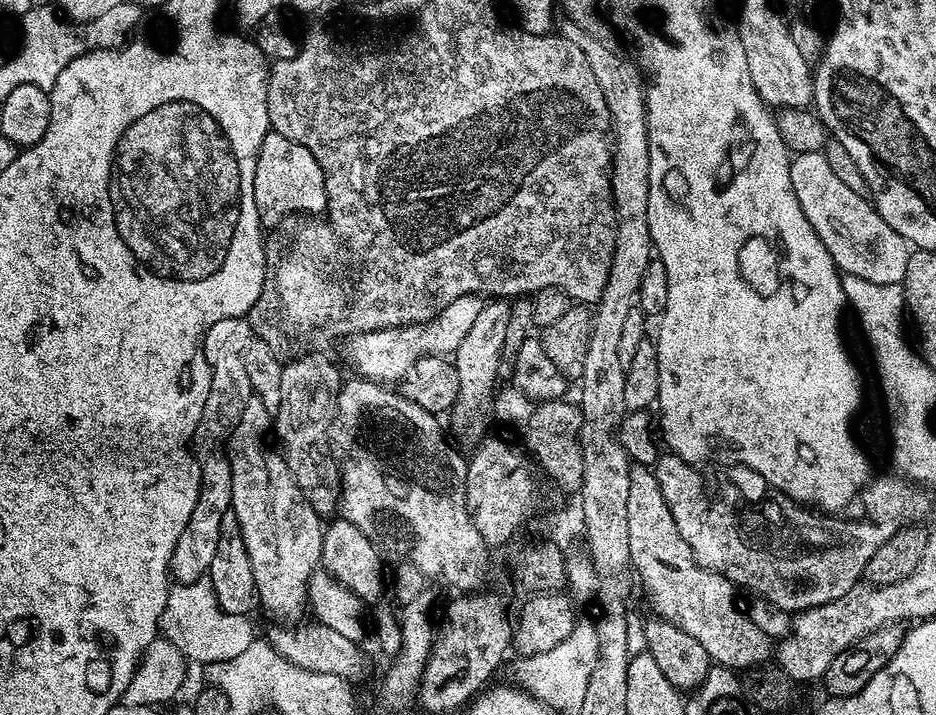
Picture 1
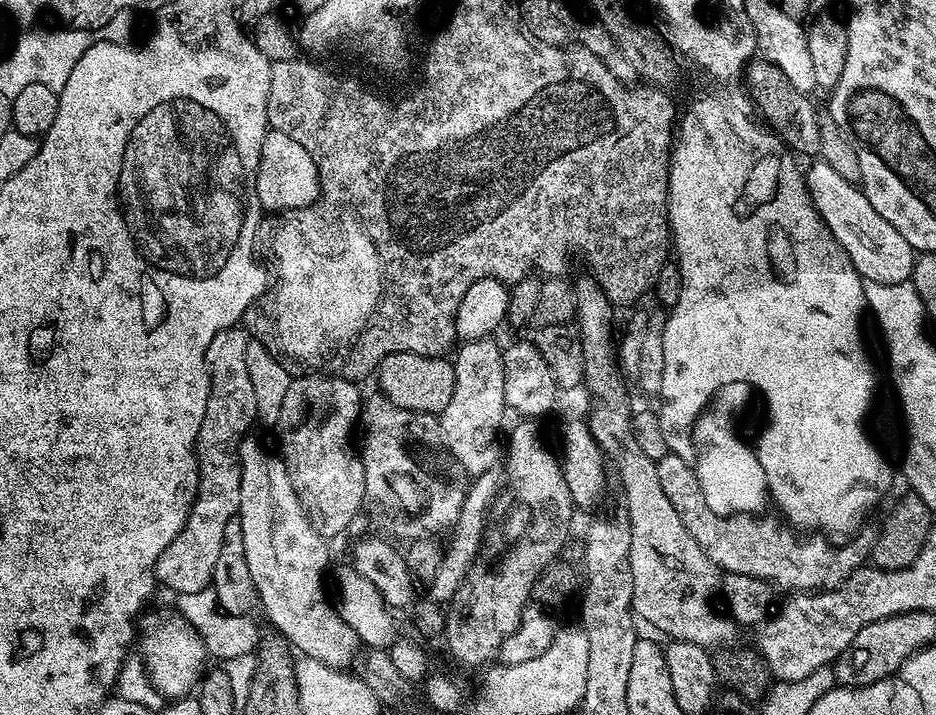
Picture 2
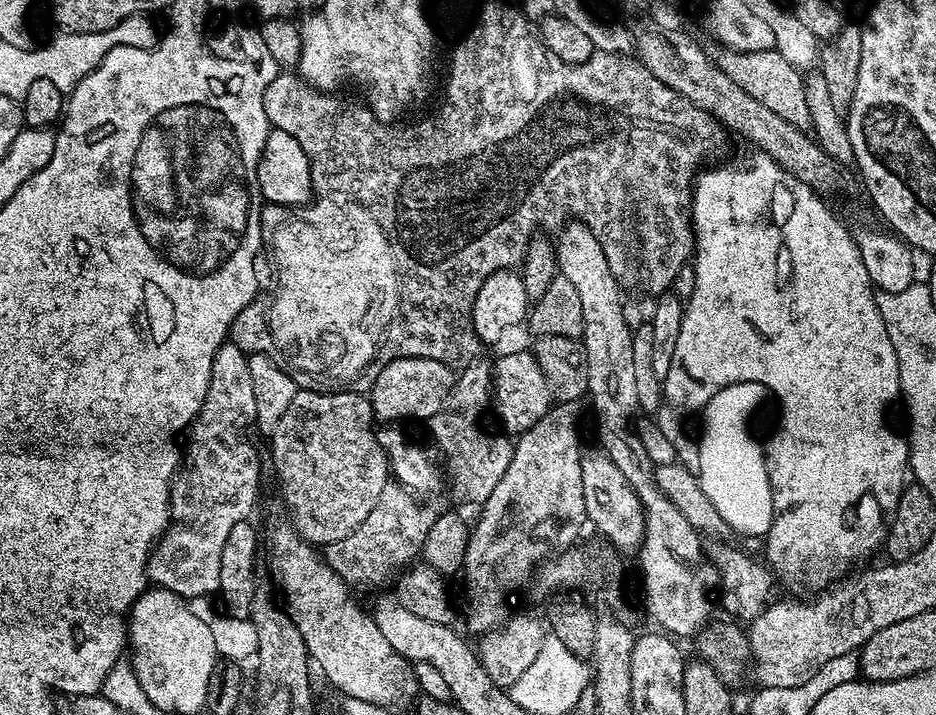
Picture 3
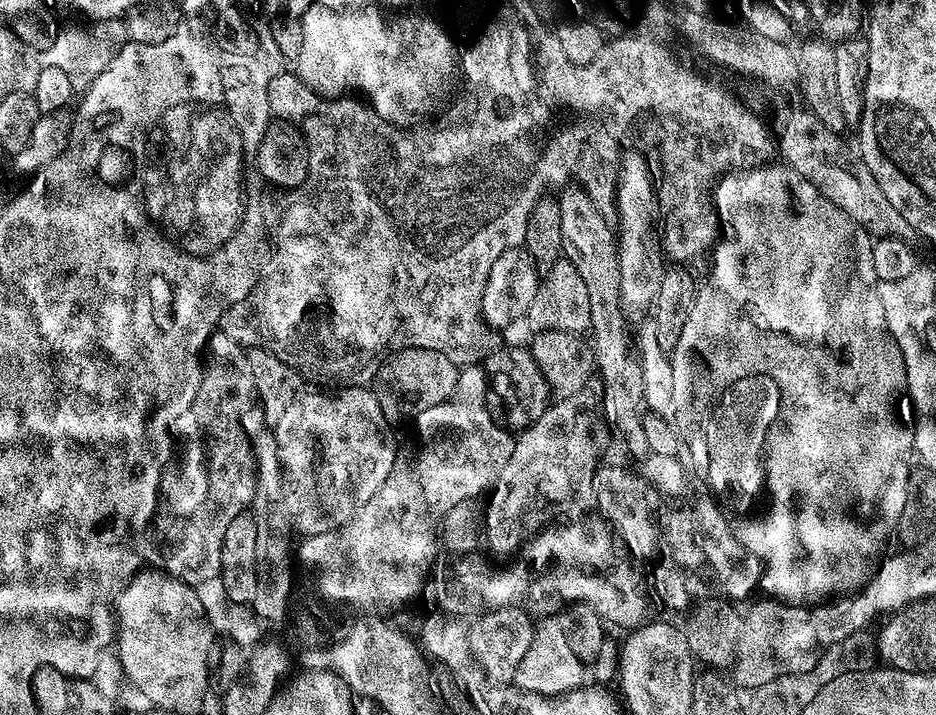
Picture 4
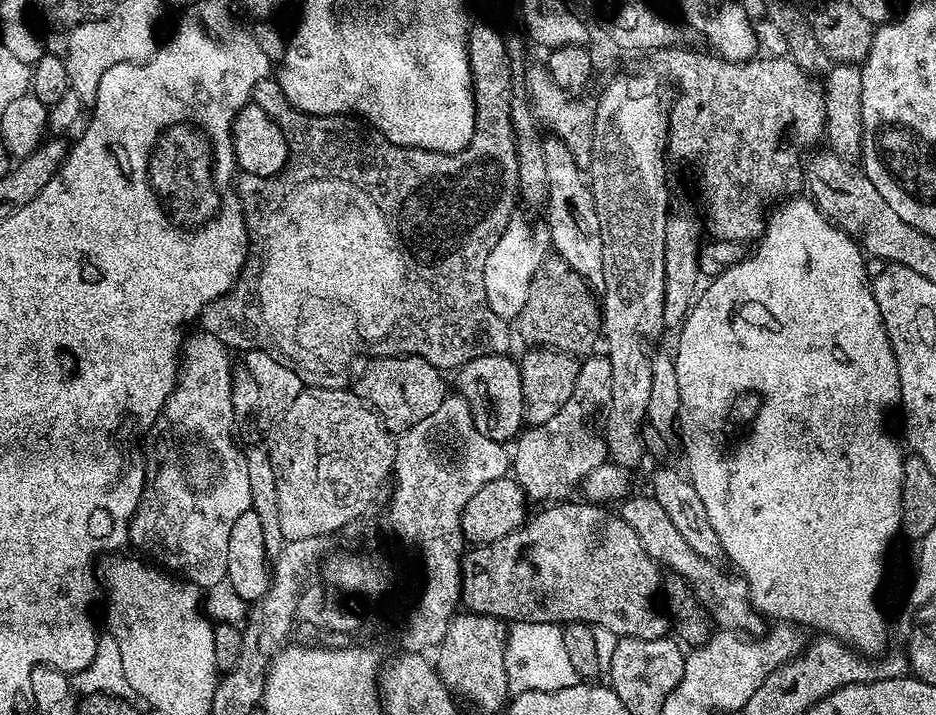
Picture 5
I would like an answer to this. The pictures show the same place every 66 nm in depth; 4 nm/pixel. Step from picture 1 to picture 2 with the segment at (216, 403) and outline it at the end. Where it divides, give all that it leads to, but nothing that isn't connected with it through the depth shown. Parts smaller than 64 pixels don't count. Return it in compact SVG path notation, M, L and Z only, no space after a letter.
M240 330L219 332L208 347L208 401L194 449L200 470L196 501L182 530L174 542L162 550L156 563L157 585L161 589L169 588L173 594L194 594L211 585L218 550L222 550L226 534L226 522L237 519L240 511L241 463L238 449L242 437L247 433L244 431L256 420L256 403L254 386L250 386L250 374L246 374L246 346L250 340L243 331L236 331Z

